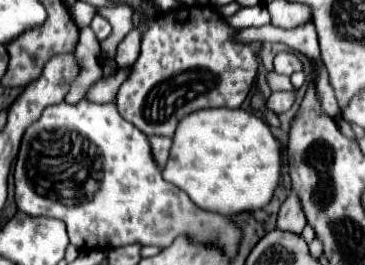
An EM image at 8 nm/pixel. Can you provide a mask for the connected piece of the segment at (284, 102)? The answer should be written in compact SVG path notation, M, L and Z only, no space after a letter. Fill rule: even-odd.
M273 92L271 98L267 100L267 106L275 112L275 114L281 114L281 112L287 112L295 102L295 92Z

